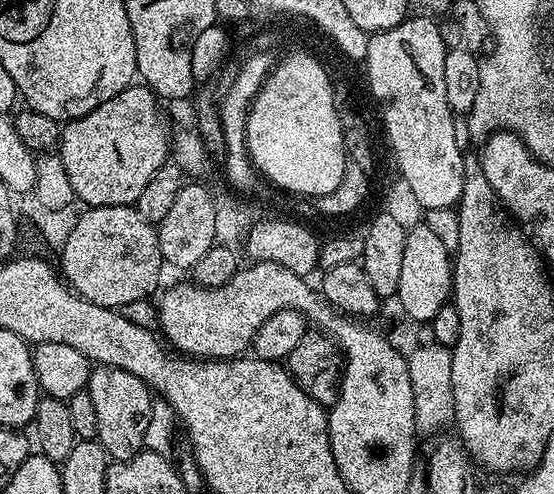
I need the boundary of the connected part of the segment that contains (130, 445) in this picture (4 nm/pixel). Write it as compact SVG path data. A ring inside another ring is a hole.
M92 367L86 392L93 398L97 414L97 439L112 461L128 460L144 451L145 430L151 417L152 389L137 374L120 368Z

